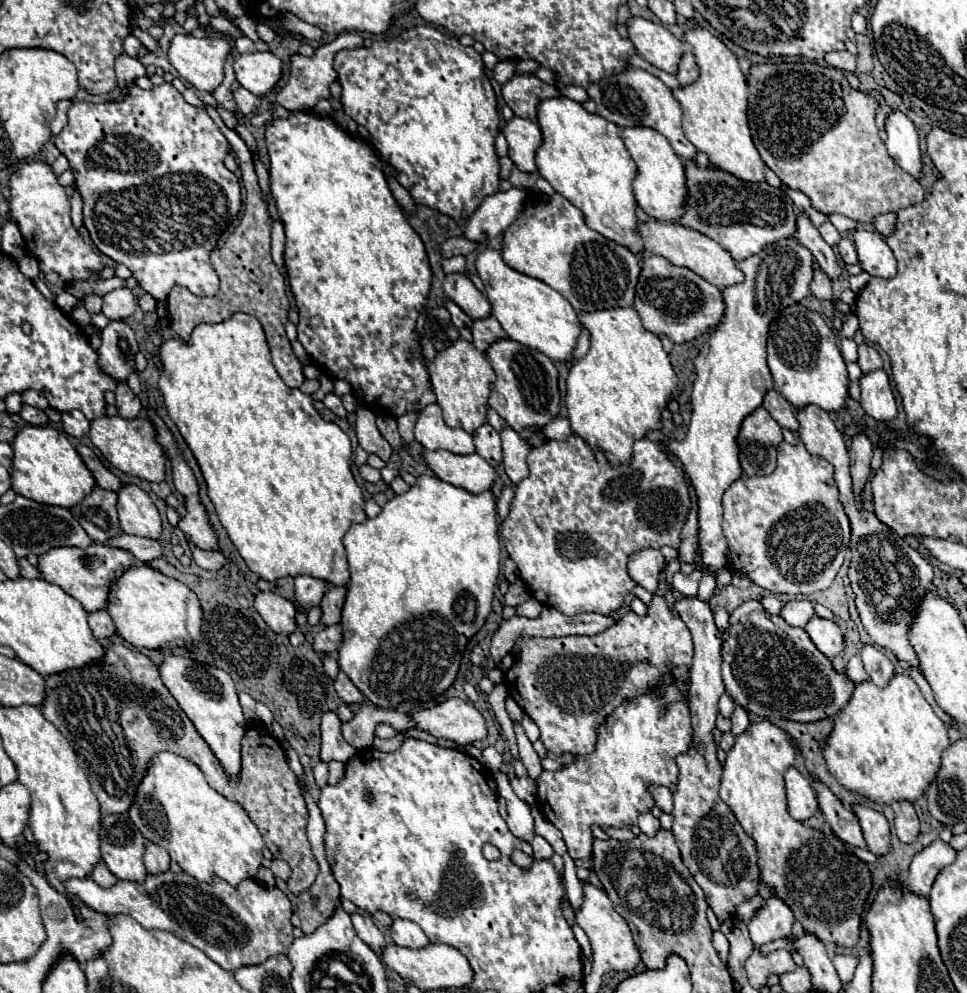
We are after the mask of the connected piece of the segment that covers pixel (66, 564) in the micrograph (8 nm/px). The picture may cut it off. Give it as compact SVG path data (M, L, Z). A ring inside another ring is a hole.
M91 543L85 549L79 547L51 547L47 553L39 557L39 573L49 583L59 585L65 593L69 593L73 599L77 599L85 611L97 611L107 607L107 595L109 587L121 577L125 569L129 569L135 563L133 555L123 549L105 547L101 543Z

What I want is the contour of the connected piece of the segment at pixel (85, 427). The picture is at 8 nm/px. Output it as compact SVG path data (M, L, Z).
M65 411L65 413L61 413L61 417L63 417L61 423L63 423L63 429L67 435L79 439L89 433L89 421L85 419L85 415L81 411Z

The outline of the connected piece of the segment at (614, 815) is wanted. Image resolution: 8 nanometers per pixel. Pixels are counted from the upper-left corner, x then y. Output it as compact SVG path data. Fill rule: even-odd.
M671 673L661 677L661 685L655 687L651 693L643 693L635 699L623 701L599 727L595 751L577 757L571 767L563 771L543 771L537 779L537 807L539 811L563 833L567 843L569 855L573 859L587 859L591 857L591 825L605 827L631 827L637 821L637 813L651 811L653 797L647 791L649 783L665 785L675 791L677 785L677 763L675 757L687 753L693 743L693 727L691 727L691 711L687 701L687 687L689 681L677 681Z

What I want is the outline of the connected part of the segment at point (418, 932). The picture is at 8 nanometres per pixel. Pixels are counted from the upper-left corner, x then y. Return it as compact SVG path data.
M393 919L391 937L393 937L395 945L399 945L399 947L423 949L429 945L429 939L423 933L423 929L419 925L415 925L413 921L405 921L405 919Z

